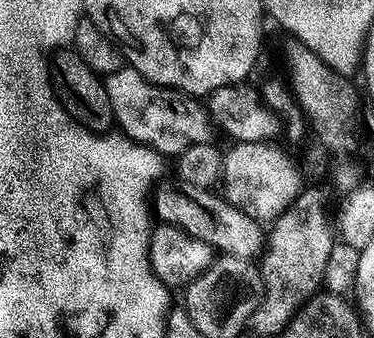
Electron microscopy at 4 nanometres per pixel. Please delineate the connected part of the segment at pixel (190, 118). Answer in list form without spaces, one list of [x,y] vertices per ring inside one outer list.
[[[122,65],[117,71],[104,76],[105,92],[109,98],[109,110],[112,118],[122,132],[139,143],[164,148],[168,139],[185,139],[186,144],[210,142],[210,112],[200,107],[198,100],[186,97],[180,91],[172,91],[169,87],[160,87],[147,81],[134,67]]]

